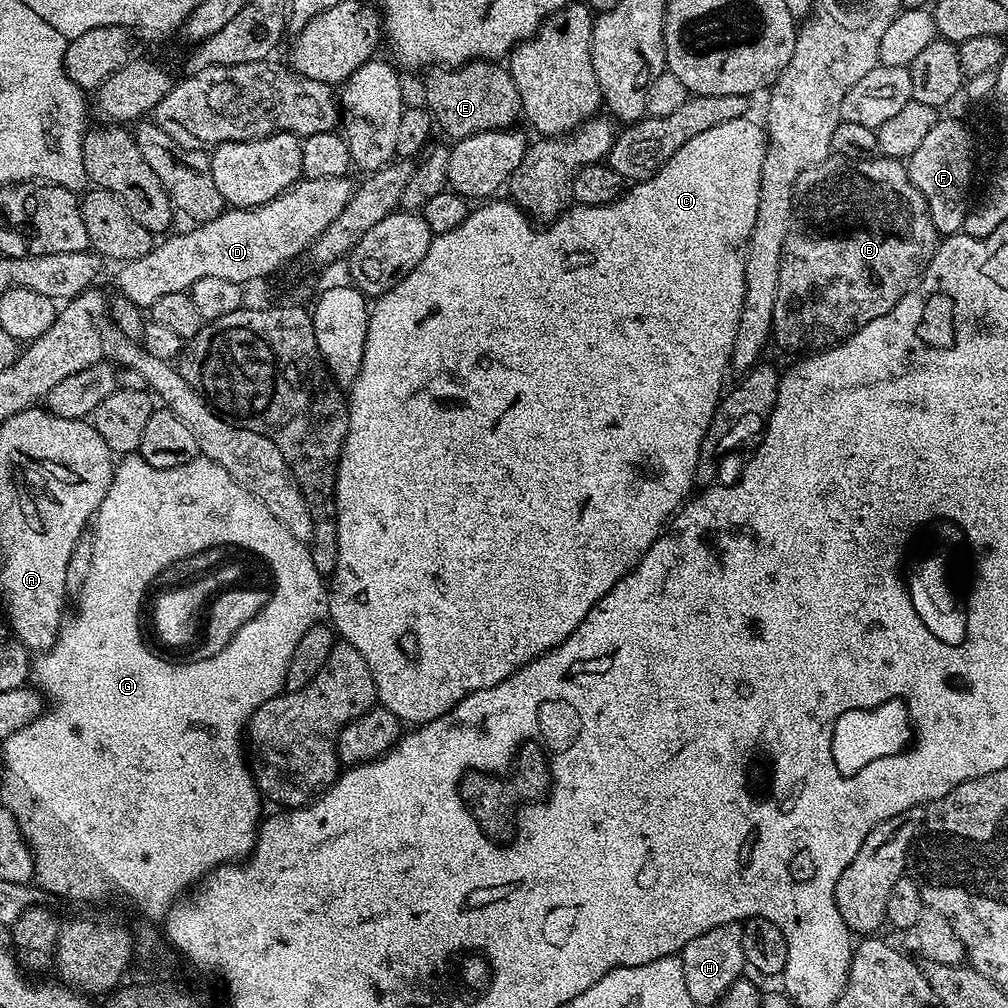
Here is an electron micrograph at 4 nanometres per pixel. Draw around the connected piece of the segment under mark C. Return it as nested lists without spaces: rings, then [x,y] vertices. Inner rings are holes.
[[[745,118],[745,119],[743,119],[743,120],[735,120],[735,121],[734,121],[734,122],[722,122],[722,126],[714,126],[714,127],[713,127],[713,128],[711,128],[711,130],[705,130],[705,131],[704,131],[704,133],[702,133],[702,134],[697,134],[697,136],[696,136],[696,137],[694,137],[694,138],[690,138],[690,142],[686,142],[686,146],[682,146],[682,150],[678,150],[678,154],[674,154],[674,155],[673,155],[673,156],[672,156],[672,157],[670,157],[670,159],[668,159],[668,160],[667,160],[667,162],[666,162],[666,163],[665,163],[665,164],[664,164],[664,165],[663,165],[663,166],[661,166],[661,168],[659,168],[659,170],[657,170],[657,171],[656,171],[656,173],[655,173],[655,174],[654,174],[654,175],[652,175],[652,176],[651,176],[651,177],[650,177],[650,178],[649,178],[649,180],[642,180],[642,181],[639,181],[639,182],[636,182],[636,183],[633,183],[633,184],[632,184],[632,185],[631,185],[631,187],[629,187],[629,188],[628,188],[628,189],[627,189],[627,191],[625,191],[625,193],[624,193],[624,195],[623,195],[623,196],[621,196],[621,197],[620,197],[620,199],[619,199],[619,200],[615,200],[615,202],[613,202],[613,204],[607,204],[607,205],[606,205],[606,206],[586,206],[586,207],[585,207],[585,208],[581,208],[581,207],[579,207],[579,206],[572,206],[572,207],[569,207],[569,209],[568,209],[568,211],[567,211],[567,212],[565,212],[565,213],[564,213],[564,215],[562,215],[562,216],[559,216],[559,218],[557,218],[557,220],[554,220],[554,221],[551,221],[551,223],[549,223],[549,224],[548,224],[548,225],[547,225],[547,226],[537,226],[537,225],[536,225],[536,224],[535,224],[535,223],[533,223],[533,221],[532,221],[532,220],[531,220],[531,219],[529,219],[529,217],[527,217],[527,216],[525,216],[525,215],[524,215],[524,213],[523,213],[523,212],[521,212],[521,211],[520,211],[520,209],[519,209],[519,208],[517,208],[517,207],[516,207],[516,205],[515,205],[515,204],[513,204],[513,203],[512,203],[512,201],[511,201],[511,199],[508,199],[508,198],[503,198],[503,199],[504,199],[504,200],[500,200],[500,199],[501,199],[501,198],[492,198],[492,199],[489,199],[489,200],[488,200],[488,201],[487,201],[487,202],[484,202],[484,203],[481,203],[481,204],[484,204],[484,205],[482,205],[482,206],[481,206],[481,208],[476,208],[476,207],[473,207],[473,208],[472,208],[472,209],[471,209],[471,211],[469,211],[469,213],[468,213],[468,216],[467,216],[467,218],[466,218],[466,219],[465,219],[465,220],[464,220],[464,221],[463,221],[463,222],[462,222],[462,226],[458,226],[458,227],[457,227],[457,228],[455,228],[455,229],[454,229],[454,230],[450,230],[450,231],[449,231],[449,232],[447,232],[447,233],[446,233],[446,234],[442,234],[442,235],[441,235],[441,236],[437,236],[437,235],[433,235],[433,237],[432,237],[432,241],[431,241],[431,242],[430,242],[430,246],[429,246],[429,247],[428,247],[428,249],[427,249],[427,250],[426,250],[426,258],[422,258],[422,262],[418,262],[418,266],[414,266],[414,270],[410,270],[410,274],[406,274],[406,278],[402,278],[402,279],[401,279],[401,280],[400,280],[400,281],[399,281],[399,282],[398,282],[398,283],[396,283],[396,285],[394,285],[394,287],[393,287],[393,288],[391,288],[391,290],[390,290],[390,291],[389,291],[389,292],[385,292],[385,293],[384,293],[384,295],[383,295],[383,296],[381,296],[381,297],[379,297],[379,299],[377,299],[377,300],[376,300],[376,301],[375,301],[375,303],[373,303],[373,304],[372,304],[372,305],[371,305],[371,308],[370,308],[370,311],[369,311],[369,314],[368,314],[368,329],[367,329],[367,330],[366,330],[366,346],[365,346],[365,347],[364,347],[364,353],[363,353],[363,354],[362,354],[362,366],[361,366],[361,367],[360,367],[360,369],[359,369],[359,370],[358,370],[358,378],[357,378],[357,379],[356,379],[356,381],[355,381],[355,382],[354,382],[354,383],[353,383],[353,384],[351,384],[351,386],[350,386],[350,391],[349,391],[349,392],[348,392],[348,393],[347,393],[347,396],[346,396],[346,399],[347,399],[347,401],[348,401],[348,436],[347,436],[347,437],[346,437],[346,438],[345,438],[345,440],[344,440],[344,449],[342,449],[342,451],[341,451],[341,452],[340,452],[340,465],[339,465],[339,466],[337,466],[337,468],[336,468],[336,494],[335,494],[335,497],[336,497],[336,529],[337,529],[337,530],[338,530],[338,562],[337,562],[337,563],[336,563],[336,570],[335,570],[335,572],[333,572],[333,573],[332,573],[332,575],[331,575],[331,577],[330,577],[330,591],[329,591],[329,592],[328,592],[328,593],[327,593],[327,596],[326,596],[326,612],[327,612],[327,615],[328,615],[328,616],[329,616],[329,617],[330,617],[330,616],[331,616],[331,615],[332,615],[332,620],[331,620],[331,619],[330,619],[330,624],[331,624],[331,627],[332,627],[332,628],[333,628],[333,629],[335,629],[335,631],[336,631],[336,632],[337,632],[337,633],[338,633],[338,636],[339,636],[339,639],[340,639],[340,640],[341,640],[341,641],[343,641],[343,643],[345,643],[345,644],[352,644],[352,645],[353,645],[353,646],[354,646],[354,650],[358,650],[358,654],[362,654],[362,658],[366,658],[366,666],[370,666],[370,674],[371,674],[371,675],[372,675],[372,677],[373,677],[373,678],[374,678],[374,686],[375,686],[375,687],[376,687],[376,694],[377,694],[377,697],[378,697],[378,704],[379,704],[379,707],[382,707],[382,708],[385,708],[385,709],[386,709],[386,710],[390,710],[390,711],[391,711],[391,712],[393,712],[393,714],[394,714],[394,715],[395,715],[395,716],[397,716],[397,718],[398,718],[398,719],[399,719],[399,720],[400,720],[400,721],[402,721],[402,722],[407,722],[407,723],[408,723],[408,720],[409,720],[409,722],[410,722],[410,723],[409,723],[409,725],[412,725],[412,726],[419,726],[419,725],[421,725],[421,724],[425,724],[425,723],[426,723],[426,722],[430,722],[430,721],[431,721],[431,720],[433,720],[433,719],[434,719],[434,718],[438,718],[438,717],[439,717],[439,716],[441,716],[441,715],[442,715],[442,714],[446,714],[446,713],[447,713],[447,712],[448,712],[448,711],[450,711],[450,710],[451,710],[451,708],[453,708],[453,707],[454,707],[454,706],[455,706],[455,705],[456,705],[456,704],[457,704],[457,703],[458,703],[458,702],[462,702],[462,701],[463,701],[463,700],[466,700],[466,699],[468,699],[468,696],[469,696],[469,695],[470,695],[470,694],[474,694],[474,693],[475,693],[475,692],[477,692],[477,691],[478,691],[478,690],[486,690],[486,689],[487,689],[487,688],[489,688],[489,687],[490,687],[490,686],[498,686],[498,682],[502,682],[502,681],[503,681],[503,680],[505,680],[505,679],[506,679],[506,678],[510,678],[510,674],[514,674],[514,673],[515,673],[515,672],[517,672],[517,671],[518,671],[518,669],[519,669],[519,668],[521,668],[521,667],[522,667],[522,666],[526,666],[526,665],[527,665],[527,664],[528,664],[528,663],[529,663],[529,662],[531,662],[531,660],[533,660],[533,659],[534,659],[534,658],[538,658],[538,657],[539,657],[539,656],[541,656],[541,654],[542,654],[542,653],[544,653],[544,652],[548,652],[548,651],[550,651],[550,649],[552,649],[552,648],[557,648],[557,647],[558,647],[558,645],[559,645],[559,644],[560,644],[560,643],[562,643],[562,642],[563,642],[563,640],[565,640],[565,639],[566,639],[566,638],[570,638],[570,634],[574,634],[574,630],[578,630],[578,626],[579,626],[579,625],[580,625],[580,623],[581,623],[581,622],[582,622],[582,618],[586,618],[586,614],[590,614],[590,610],[591,610],[591,609],[592,609],[592,607],[593,607],[593,606],[594,606],[594,605],[596,605],[596,604],[597,604],[597,602],[598,602],[598,601],[600,601],[600,599],[602,599],[602,597],[604,597],[604,595],[605,595],[605,594],[606,594],[606,593],[608,593],[608,591],[610,591],[610,589],[611,589],[611,588],[613,588],[613,586],[614,586],[614,585],[616,585],[616,584],[617,584],[617,583],[618,583],[618,582],[619,582],[619,581],[620,581],[620,580],[621,580],[621,579],[622,579],[622,578],[623,578],[623,577],[624,577],[624,575],[626,575],[626,574],[627,574],[627,572],[630,572],[630,571],[631,571],[631,570],[632,570],[632,568],[633,568],[633,567],[634,567],[634,566],[638,566],[638,562],[639,562],[639,561],[640,561],[640,560],[641,560],[641,559],[642,559],[642,557],[643,557],[643,556],[644,556],[644,555],[645,555],[645,554],[646,554],[646,550],[650,550],[650,546],[651,546],[651,545],[652,545],[652,543],[653,543],[653,542],[655,542],[655,541],[656,541],[656,539],[657,539],[657,538],[659,538],[659,536],[660,536],[660,534],[661,534],[661,532],[663,532],[663,531],[665,531],[665,528],[666,528],[666,525],[667,525],[667,524],[668,524],[668,523],[669,523],[669,521],[671,521],[671,520],[672,520],[672,519],[673,519],[673,517],[675,517],[675,515],[676,515],[676,513],[677,513],[677,511],[678,511],[678,509],[679,509],[679,508],[680,508],[680,507],[681,507],[681,505],[683,505],[683,504],[684,504],[684,503],[685,503],[685,501],[687,501],[687,500],[688,500],[688,499],[689,499],[689,496],[690,496],[690,493],[691,493],[691,492],[692,492],[692,491],[693,491],[693,488],[694,488],[694,481],[695,481],[695,478],[696,478],[696,463],[697,463],[697,462],[698,462],[698,458],[699,458],[699,457],[700,457],[700,447],[701,447],[701,446],[702,446],[702,438],[703,438],[703,437],[704,437],[704,435],[705,435],[705,434],[706,434],[706,430],[707,430],[707,429],[708,429],[708,427],[709,427],[709,426],[710,426],[710,418],[714,418],[714,410],[715,410],[715,409],[716,409],[716,406],[717,406],[717,404],[719,404],[719,403],[720,403],[720,401],[721,401],[721,399],[722,399],[722,393],[723,393],[723,392],[724,392],[724,391],[725,391],[725,388],[724,388],[724,375],[726,375],[726,374],[727,374],[727,375],[729,375],[729,372],[730,372],[730,361],[731,361],[731,359],[732,359],[732,351],[733,351],[733,350],[734,350],[734,338],[735,338],[735,337],[736,337],[736,335],[737,335],[737,334],[738,334],[738,318],[742,318],[742,302],[743,302],[743,301],[744,301],[744,299],[745,299],[745,298],[746,298],[746,278],[745,278],[745,277],[744,277],[744,275],[745,275],[745,274],[746,274],[746,254],[747,254],[747,253],[748,253],[748,239],[749,239],[749,238],[750,238],[750,234],[751,234],[751,233],[752,233],[752,231],[753,231],[753,230],[754,230],[754,218],[758,218],[758,190],[759,190],[759,189],[760,189],[760,179],[761,179],[761,178],[762,178],[762,158],[763,158],[763,157],[764,157],[764,155],[765,155],[765,154],[766,154],[766,146],[767,146],[767,145],[768,145],[768,142],[767,142],[767,139],[766,139],[766,132],[765,132],[765,129],[764,129],[764,128],[763,128],[763,127],[761,127],[761,125],[760,125],[760,128],[759,128],[759,126],[758,126],[758,125],[756,125],[756,124],[755,124],[755,122],[754,122],[754,121],[752,121],[752,118]]]

